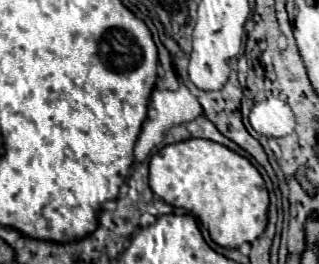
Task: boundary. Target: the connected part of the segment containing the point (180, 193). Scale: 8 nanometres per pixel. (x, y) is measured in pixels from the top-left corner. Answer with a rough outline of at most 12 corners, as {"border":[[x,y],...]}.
{"border":[[210,139],[164,145],[152,191],[220,247],[268,223],[260,171]]}

